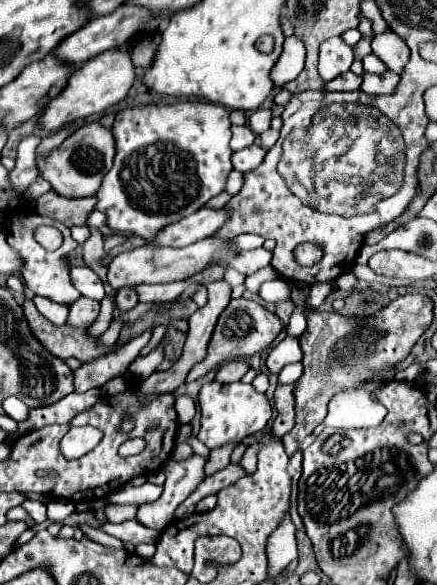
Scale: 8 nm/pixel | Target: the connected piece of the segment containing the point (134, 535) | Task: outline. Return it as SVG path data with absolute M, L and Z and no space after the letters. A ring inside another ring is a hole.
M136 519L132 521L122 521L122 523L104 523L100 527L100 531L118 537L124 543L130 545L140 545L140 543L156 543L158 539L158 531L148 529L144 525L140 525Z

